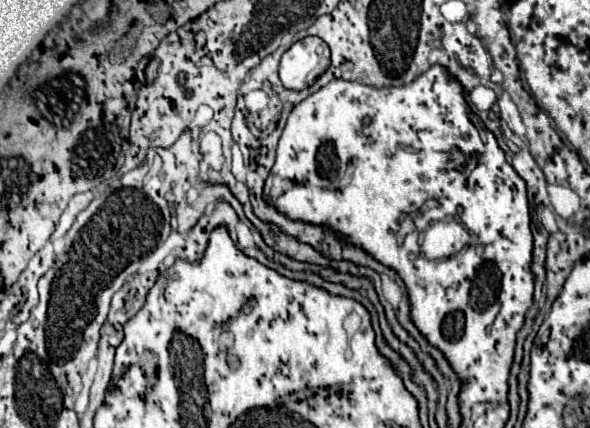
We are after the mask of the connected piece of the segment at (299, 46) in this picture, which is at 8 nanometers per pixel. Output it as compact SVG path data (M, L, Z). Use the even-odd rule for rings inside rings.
M319 37L295 41L281 57L279 77L287 89L307 89L331 65L331 51Z

